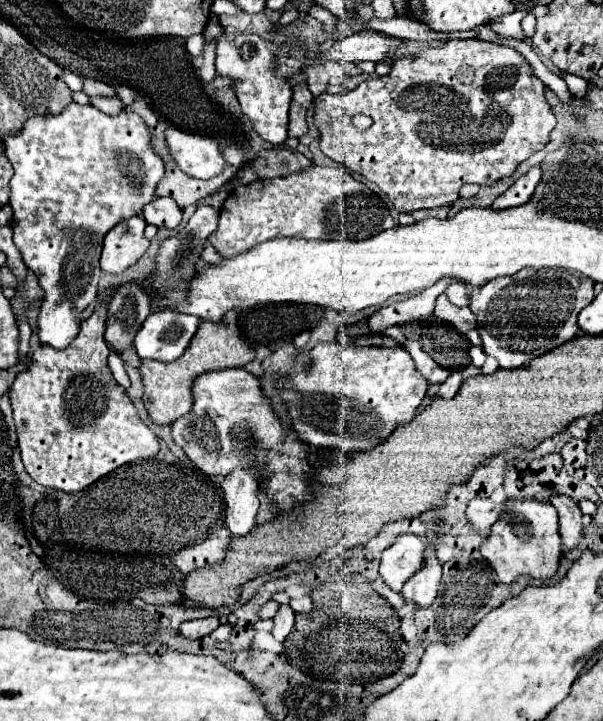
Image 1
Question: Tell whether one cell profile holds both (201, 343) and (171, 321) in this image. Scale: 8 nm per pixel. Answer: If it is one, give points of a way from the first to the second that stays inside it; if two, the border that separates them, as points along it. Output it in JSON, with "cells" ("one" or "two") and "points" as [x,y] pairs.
{"cells":"two","points":[[140,360],[155,360],[168,363],[183,356],[199,328],[200,320]]}

